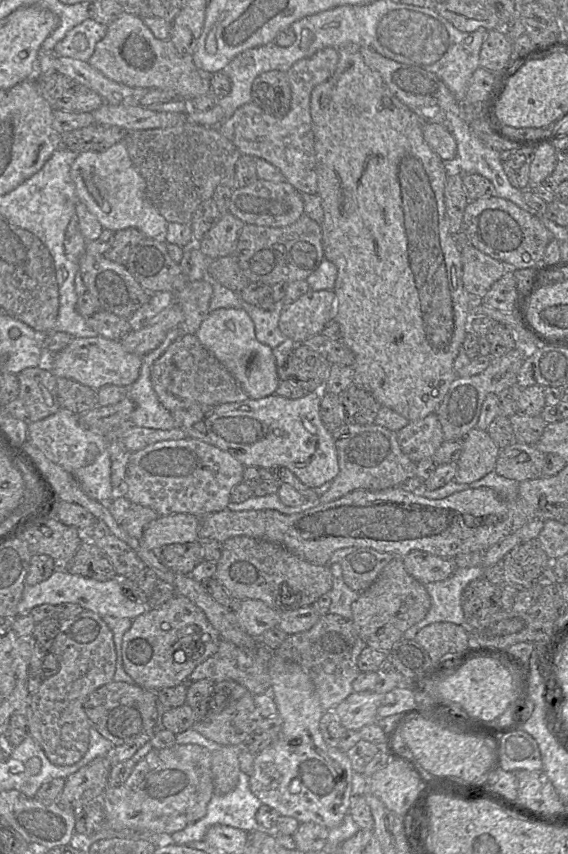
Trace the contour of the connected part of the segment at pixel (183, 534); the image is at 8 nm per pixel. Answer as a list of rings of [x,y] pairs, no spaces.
[[[190,513],[159,516],[146,526],[141,543],[159,551],[171,544],[195,542],[199,540],[199,525],[200,518]]]

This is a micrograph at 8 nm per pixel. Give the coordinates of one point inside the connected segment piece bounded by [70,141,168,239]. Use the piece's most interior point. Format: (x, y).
(107, 183)

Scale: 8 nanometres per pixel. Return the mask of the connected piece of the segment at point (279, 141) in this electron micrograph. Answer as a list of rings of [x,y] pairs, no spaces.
[[[326,47],[311,57],[293,64],[287,71],[291,89],[290,109],[283,118],[267,114],[251,101],[240,106],[230,118],[215,128],[238,148],[241,155],[261,158],[279,169],[286,182],[301,194],[317,194],[314,134],[310,112],[311,93],[314,87],[327,81],[334,74],[338,61],[337,49]]]

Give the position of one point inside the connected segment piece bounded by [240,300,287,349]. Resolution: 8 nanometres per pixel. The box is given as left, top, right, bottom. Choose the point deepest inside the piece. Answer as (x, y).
(267, 331)

